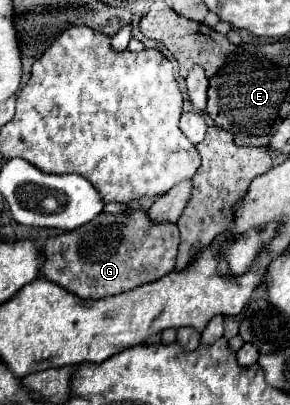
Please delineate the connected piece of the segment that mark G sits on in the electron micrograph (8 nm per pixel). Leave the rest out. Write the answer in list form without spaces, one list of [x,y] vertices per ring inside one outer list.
[[[128,210],[122,214],[102,212],[82,228],[76,228],[72,232],[64,232],[60,236],[46,240],[46,248],[42,246],[42,258],[46,254],[46,264],[42,264],[40,268],[40,276],[60,284],[62,288],[70,290],[72,294],[78,294],[80,298],[98,300],[104,296],[132,290],[146,282],[154,282],[166,276],[168,272],[172,272],[176,266],[178,242],[180,242],[180,234],[176,224],[152,224],[144,210]]]

